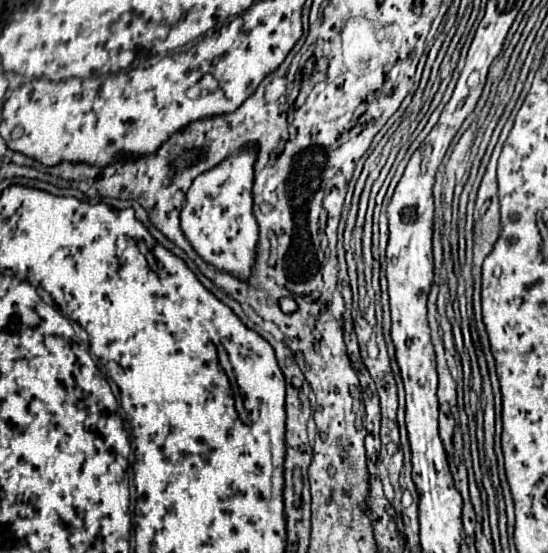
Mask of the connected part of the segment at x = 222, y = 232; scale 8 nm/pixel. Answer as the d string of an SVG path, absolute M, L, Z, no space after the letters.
M249 146L243 148L241 154L225 158L223 162L219 162L219 166L199 174L187 191L185 206L181 210L181 230L195 248L195 252L205 262L211 262L211 266L227 270L227 274L239 274L239 278L247 278L247 274L251 274L251 262L255 262L255 242L259 242L259 228L253 216L253 198L251 198L255 158L257 148Z

